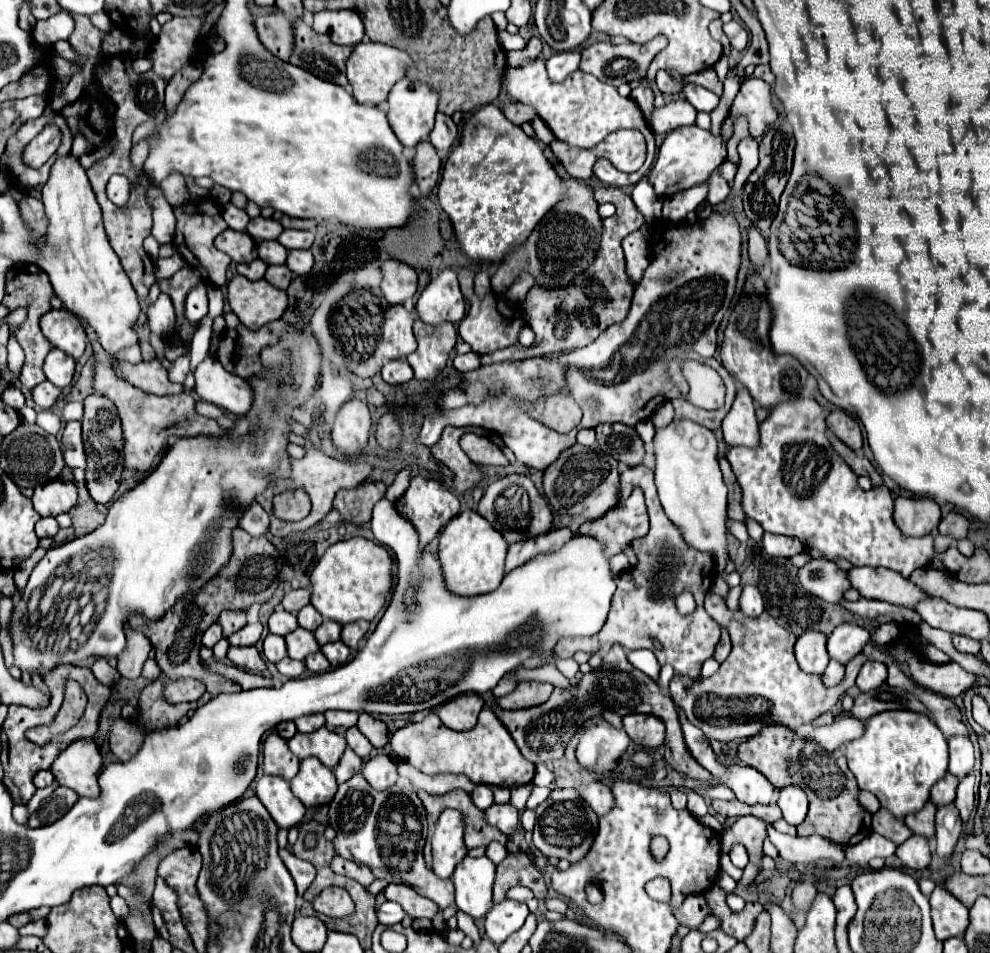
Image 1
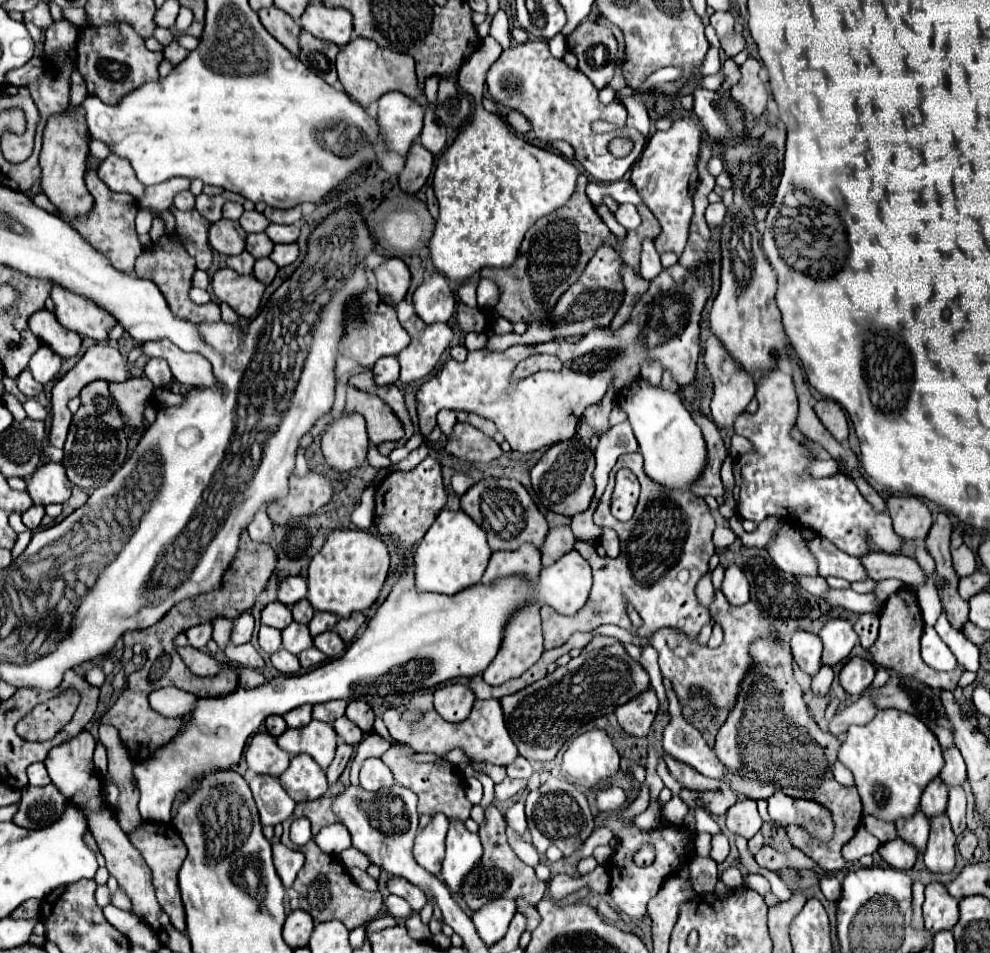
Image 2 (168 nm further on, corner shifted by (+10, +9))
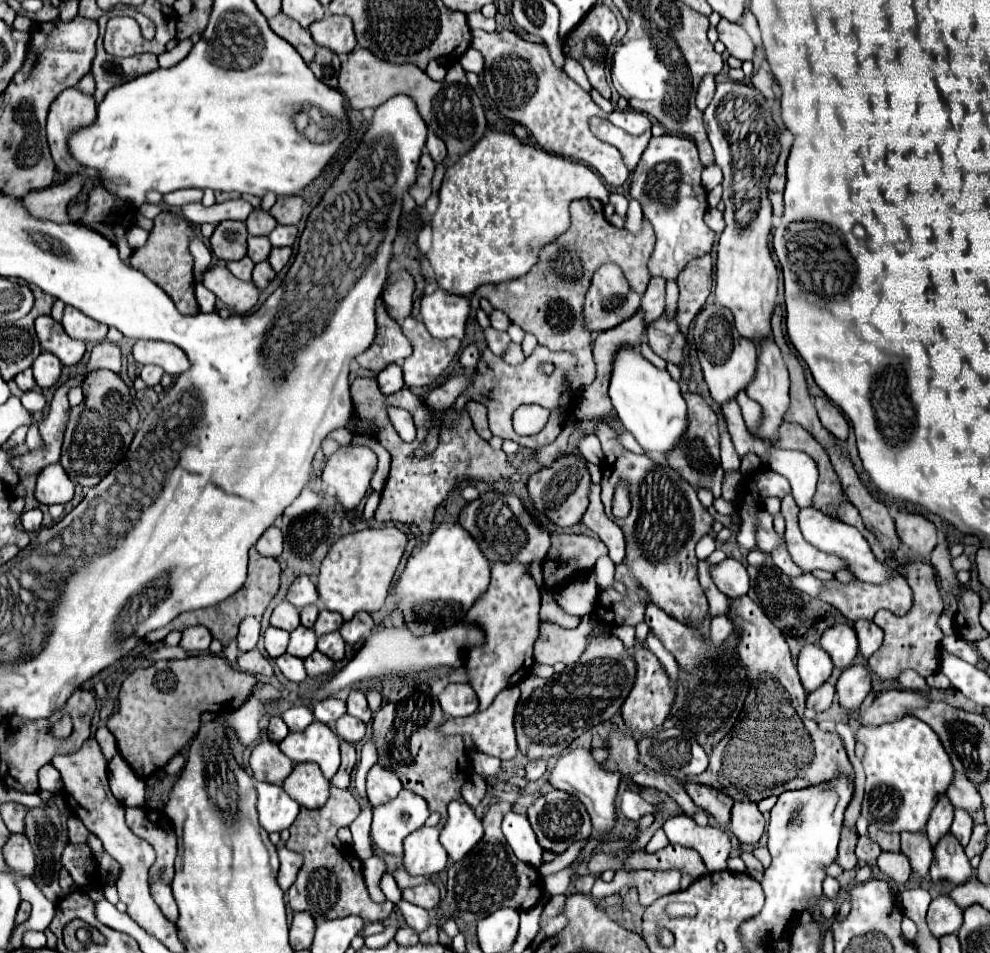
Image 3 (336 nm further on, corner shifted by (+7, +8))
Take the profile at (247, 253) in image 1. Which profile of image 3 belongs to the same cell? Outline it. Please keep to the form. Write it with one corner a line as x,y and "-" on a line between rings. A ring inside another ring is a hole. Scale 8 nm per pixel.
221,221
209,241
219,259
237,261
247,255
247,229
243,221

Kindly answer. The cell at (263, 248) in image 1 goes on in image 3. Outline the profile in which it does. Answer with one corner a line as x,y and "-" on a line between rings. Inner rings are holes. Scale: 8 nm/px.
249,237
247,241
247,249
249,249
249,257
259,263
259,261
265,261
273,249
273,245
269,243
269,237

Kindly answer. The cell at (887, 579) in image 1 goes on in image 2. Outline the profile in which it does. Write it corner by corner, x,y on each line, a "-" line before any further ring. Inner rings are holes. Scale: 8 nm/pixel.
812,538
806,542
806,546
810,548
810,552
814,554
814,558
818,562
818,574
822,574
824,578
838,576
848,582
868,578
866,570
862,568
862,564
856,556
850,556
850,554
838,550
826,538

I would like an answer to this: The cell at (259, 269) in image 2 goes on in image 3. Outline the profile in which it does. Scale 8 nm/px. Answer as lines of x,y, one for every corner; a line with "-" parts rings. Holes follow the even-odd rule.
261,261
261,263
255,265
255,269
253,269
253,283
259,289
265,289
273,277
275,277
275,271
269,265
269,261

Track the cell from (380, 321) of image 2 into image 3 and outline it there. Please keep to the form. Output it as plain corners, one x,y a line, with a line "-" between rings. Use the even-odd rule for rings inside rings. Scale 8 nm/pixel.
383,303
377,305
377,335
373,339
373,345
355,357
355,361
369,371
379,373
389,363
403,363
405,357
411,355
411,341
403,335
397,321
393,321

